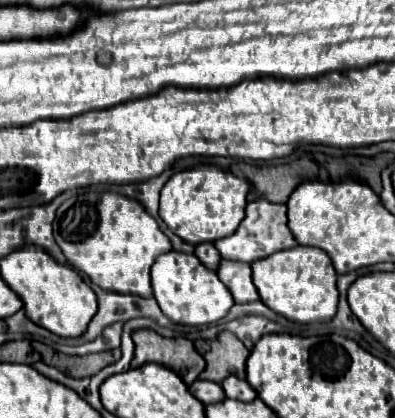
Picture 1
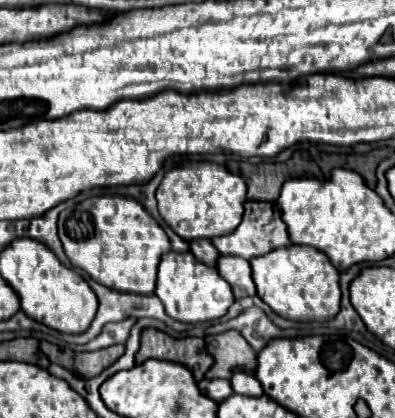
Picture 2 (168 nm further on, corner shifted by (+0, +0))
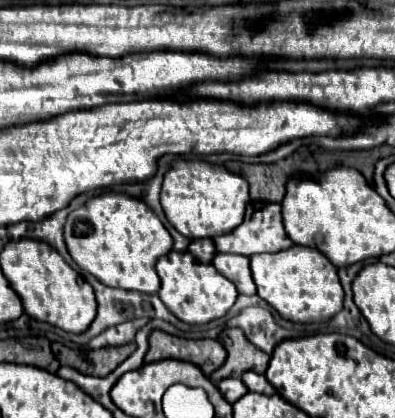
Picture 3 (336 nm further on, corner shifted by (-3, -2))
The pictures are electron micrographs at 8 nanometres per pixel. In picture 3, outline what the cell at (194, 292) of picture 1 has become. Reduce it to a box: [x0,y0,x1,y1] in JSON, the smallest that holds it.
[157,250,235,324]

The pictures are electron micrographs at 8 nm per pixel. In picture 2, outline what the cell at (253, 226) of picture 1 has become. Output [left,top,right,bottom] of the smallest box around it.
[212,200,292,260]

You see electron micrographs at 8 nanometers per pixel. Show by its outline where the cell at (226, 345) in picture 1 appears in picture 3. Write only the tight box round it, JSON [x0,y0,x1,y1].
[209,328,269,382]

